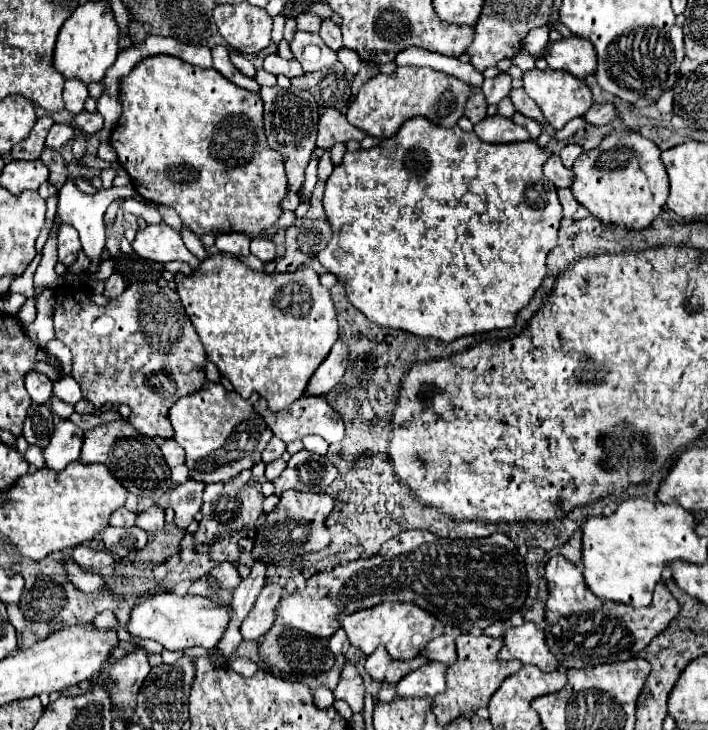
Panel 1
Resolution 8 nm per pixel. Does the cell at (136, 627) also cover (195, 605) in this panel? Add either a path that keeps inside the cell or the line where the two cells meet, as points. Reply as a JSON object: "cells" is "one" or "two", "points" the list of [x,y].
{"cells":"one","points":[[157,628]]}

